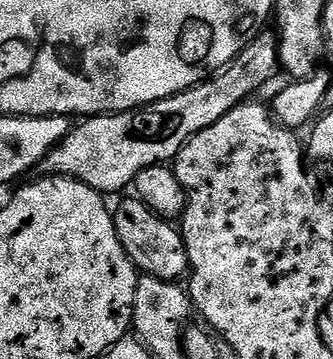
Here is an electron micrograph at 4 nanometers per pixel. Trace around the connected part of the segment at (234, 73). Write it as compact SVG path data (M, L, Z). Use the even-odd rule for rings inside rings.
M261 30L222 70L204 82L169 99L152 103L135 111L116 115L93 115L71 128L67 137L40 162L41 176L73 179L90 189L111 197L123 187L131 188L142 169L168 165L202 129L222 121L230 109L249 102L256 90L278 71L278 39ZM257 38L257 39L256 39ZM256 39L256 40L255 40ZM253 42L253 43L252 43Z

